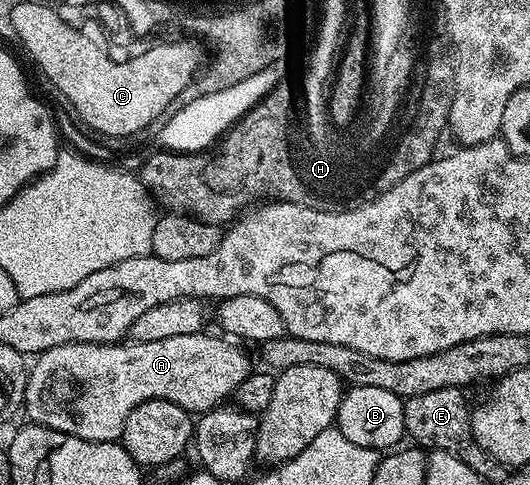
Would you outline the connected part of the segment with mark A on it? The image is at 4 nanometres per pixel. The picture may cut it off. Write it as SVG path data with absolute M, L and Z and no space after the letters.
M205 331L196 334L179 334L176 338L164 338L160 342L115 342L113 344L65 344L64 346L56 346L49 348L47 352L37 353L38 360L29 365L28 375L26 377L26 399L24 401L24 416L27 421L42 424L46 428L51 428L57 432L64 434L72 434L81 440L91 440L92 442L115 442L121 441L122 431L124 430L124 422L128 422L128 414L132 414L132 410L136 410L136 406L140 406L149 400L167 400L176 406L180 406L185 412L191 414L201 414L210 412L212 409L219 407L223 402L235 395L238 387L250 377L252 365L250 365L250 356L245 352L245 347L239 346L237 343L231 342L229 339L218 336L206 336Z

